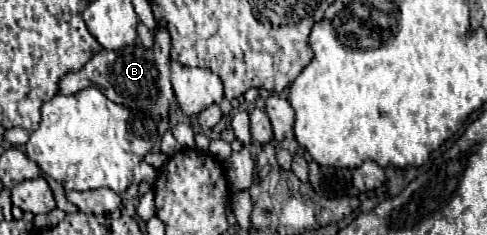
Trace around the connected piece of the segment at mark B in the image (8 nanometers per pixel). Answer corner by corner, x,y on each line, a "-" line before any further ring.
166,30
156,32
152,48
124,46
116,52
102,50
82,70
78,70
74,74
66,74
66,78
62,78
60,94
76,94
88,86
98,86
104,90
104,94
112,102
122,104
130,110
142,108
142,102
144,102
144,114
150,114
156,122
166,120
170,116
170,110
174,104
174,90
170,84
170,54
168,52
170,52
170,36
166,34

